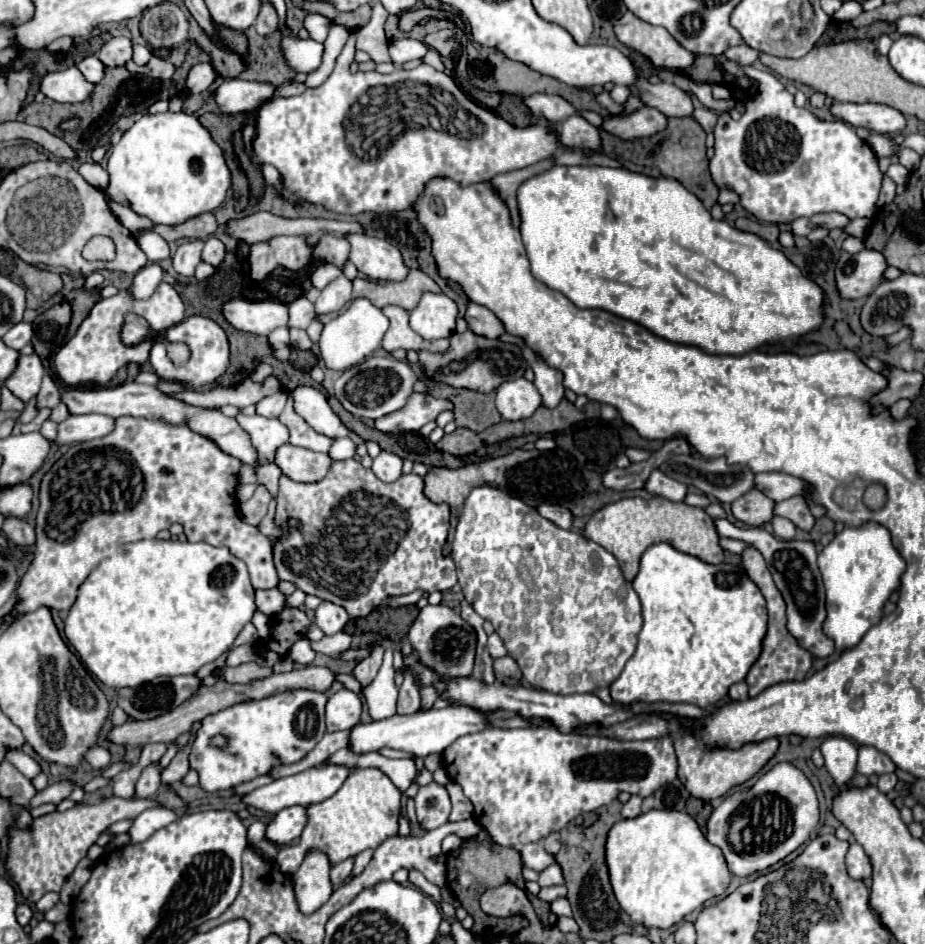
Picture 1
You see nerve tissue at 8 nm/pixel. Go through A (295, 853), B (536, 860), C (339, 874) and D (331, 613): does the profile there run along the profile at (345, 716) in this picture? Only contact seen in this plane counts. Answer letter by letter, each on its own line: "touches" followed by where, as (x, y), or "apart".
A: apart
B: apart
C: apart
D: apart

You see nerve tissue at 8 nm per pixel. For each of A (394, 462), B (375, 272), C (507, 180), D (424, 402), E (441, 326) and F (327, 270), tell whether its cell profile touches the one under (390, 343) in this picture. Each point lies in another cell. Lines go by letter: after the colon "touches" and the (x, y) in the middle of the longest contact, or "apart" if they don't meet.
A: apart
B: apart
C: apart
D: apart
E: touches (419, 333)
F: apart

